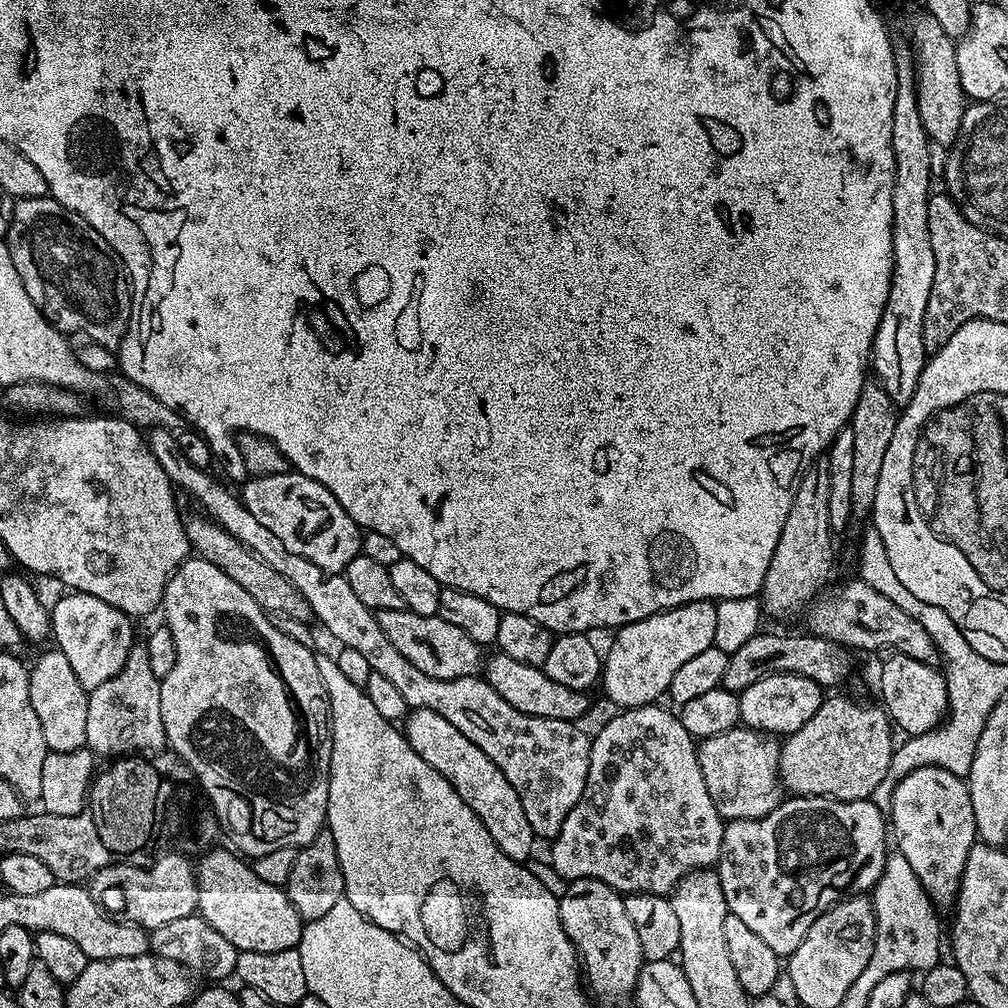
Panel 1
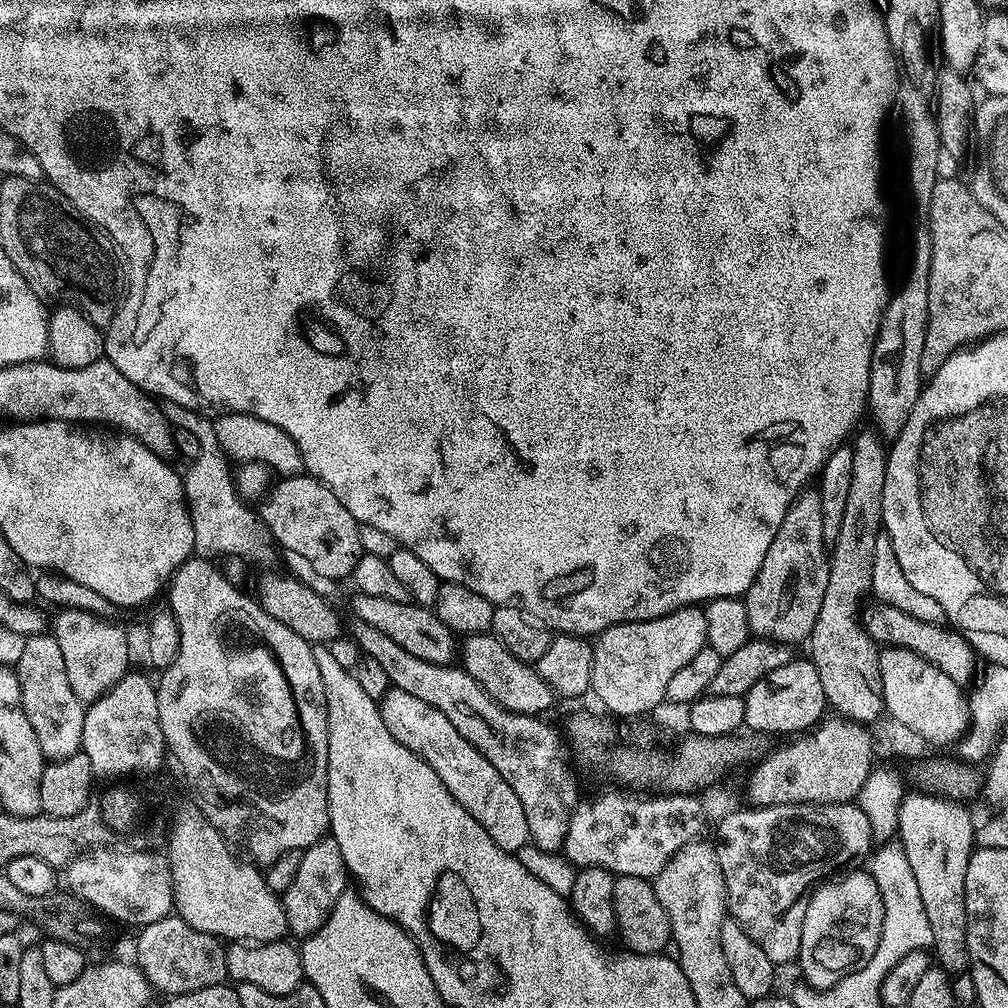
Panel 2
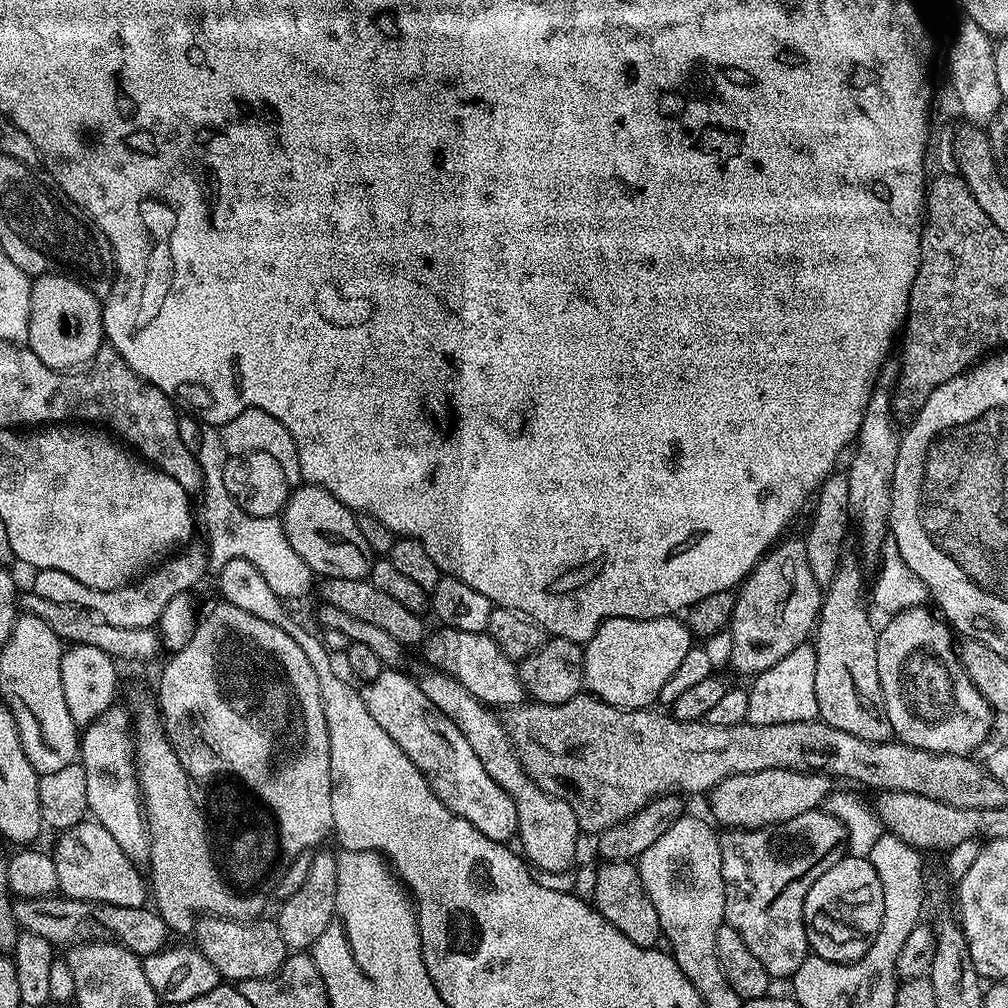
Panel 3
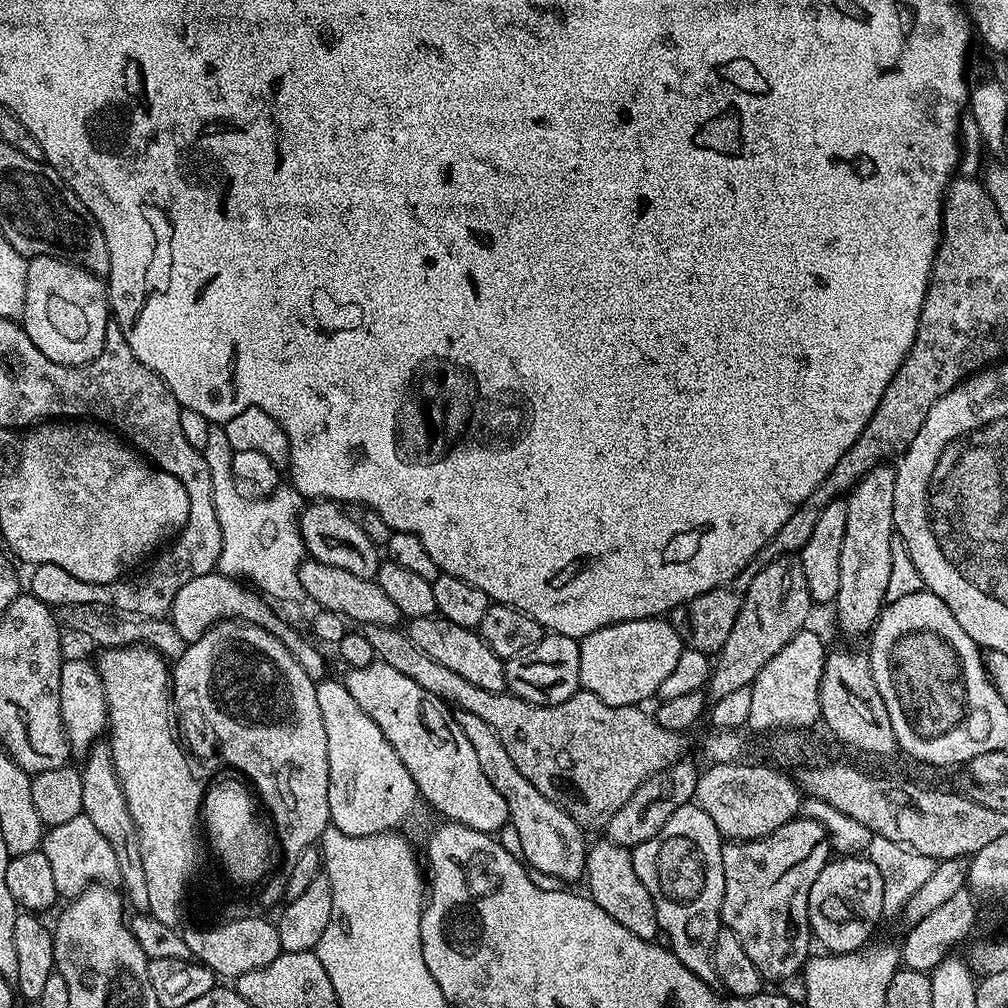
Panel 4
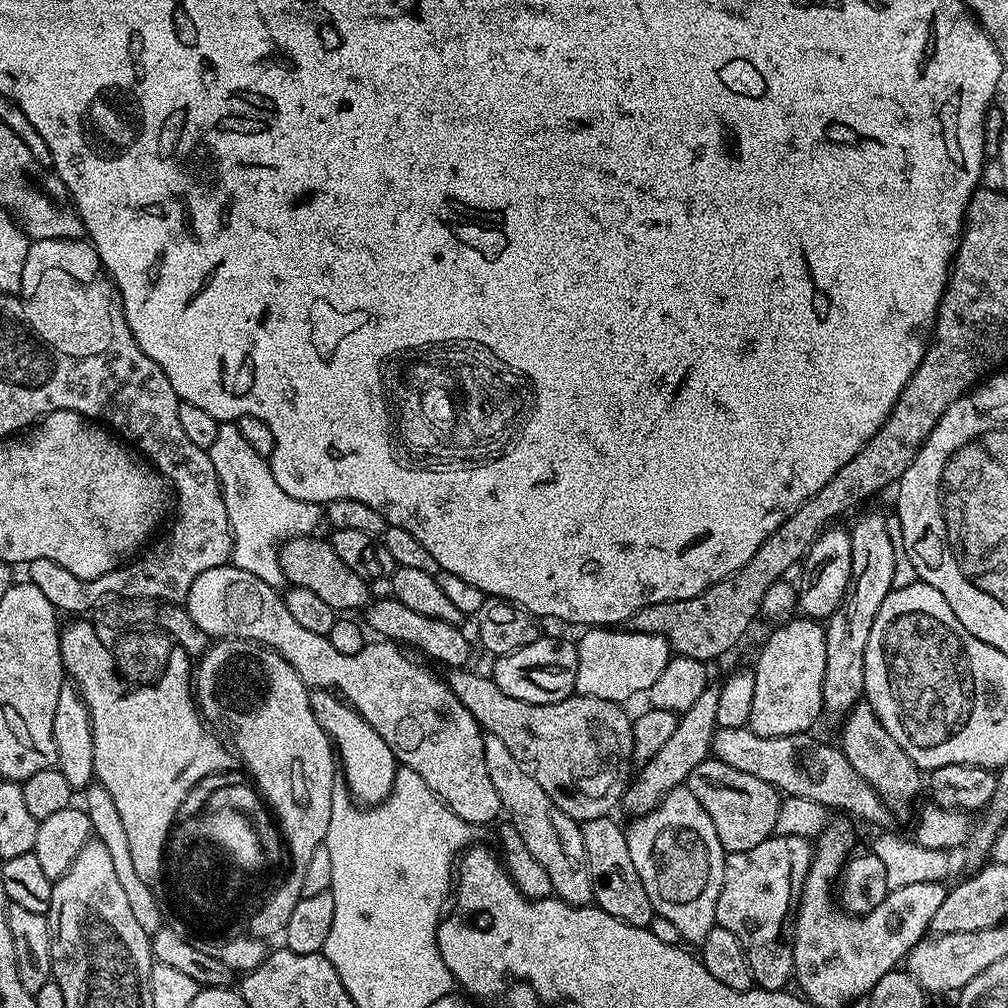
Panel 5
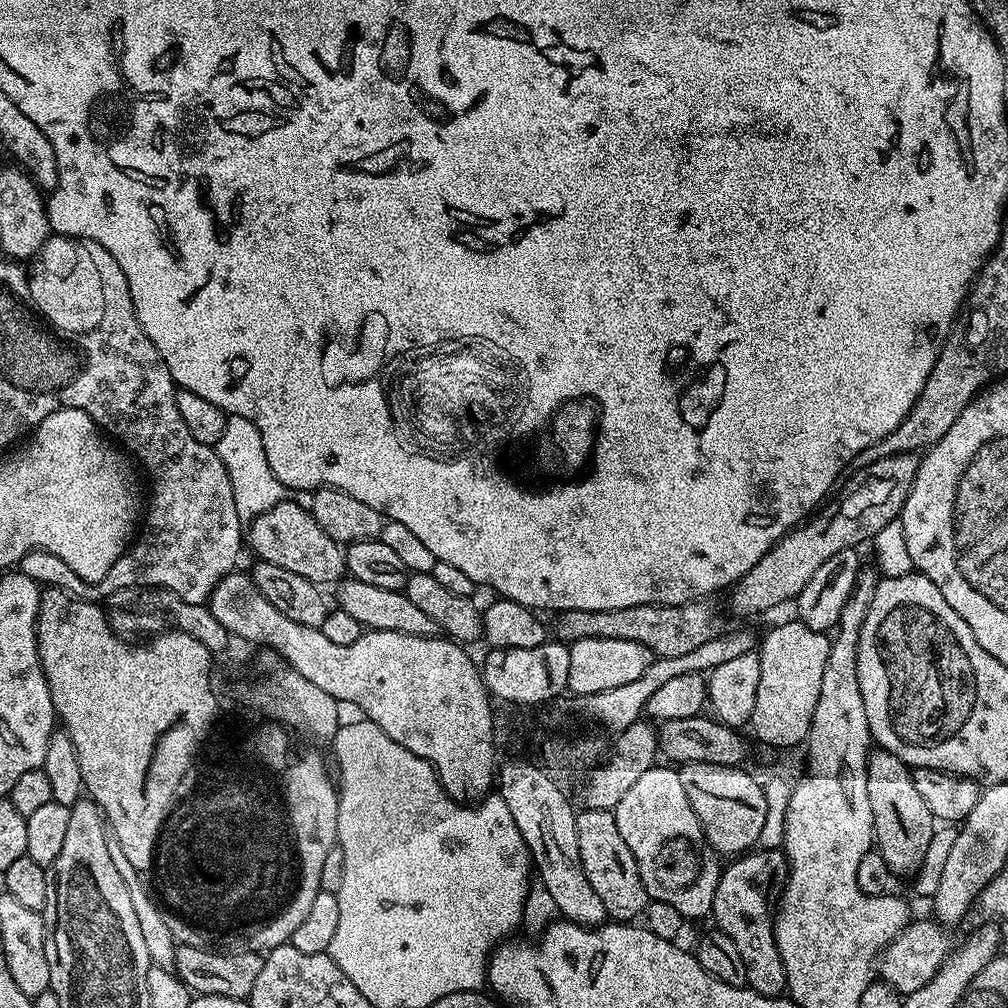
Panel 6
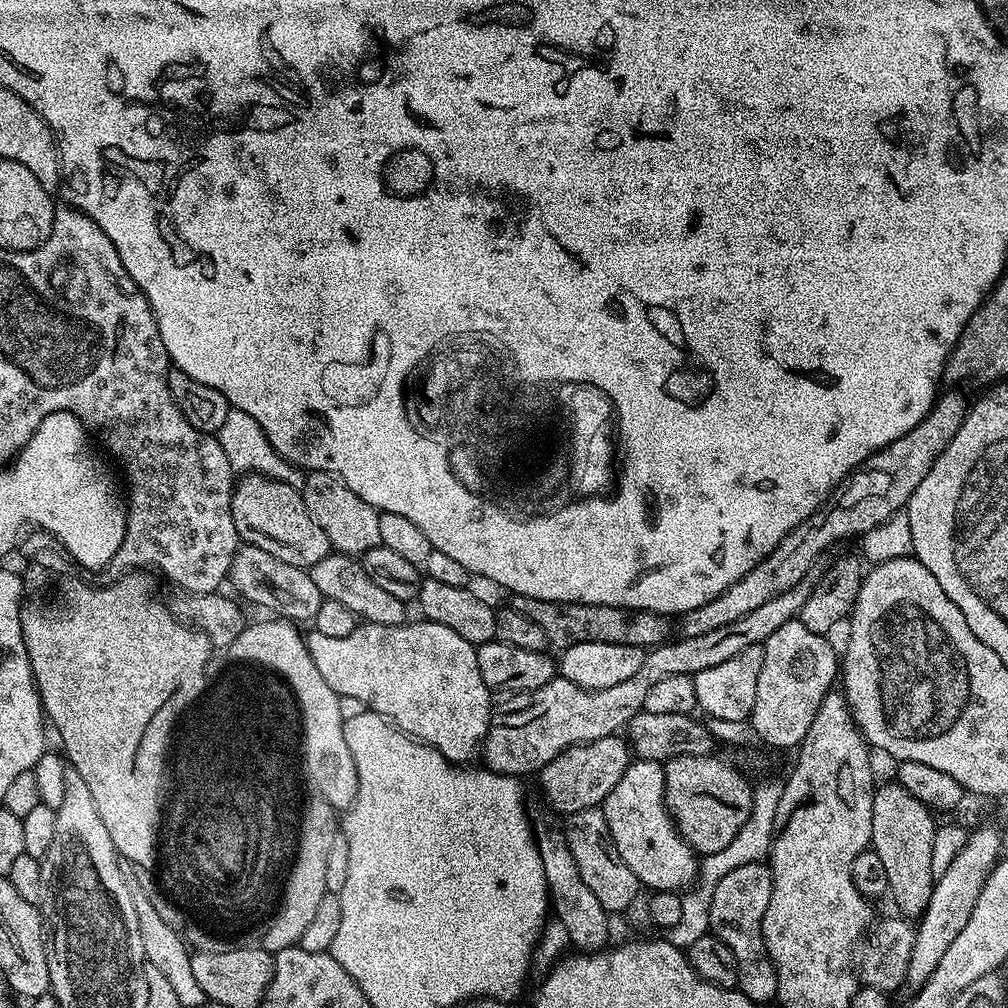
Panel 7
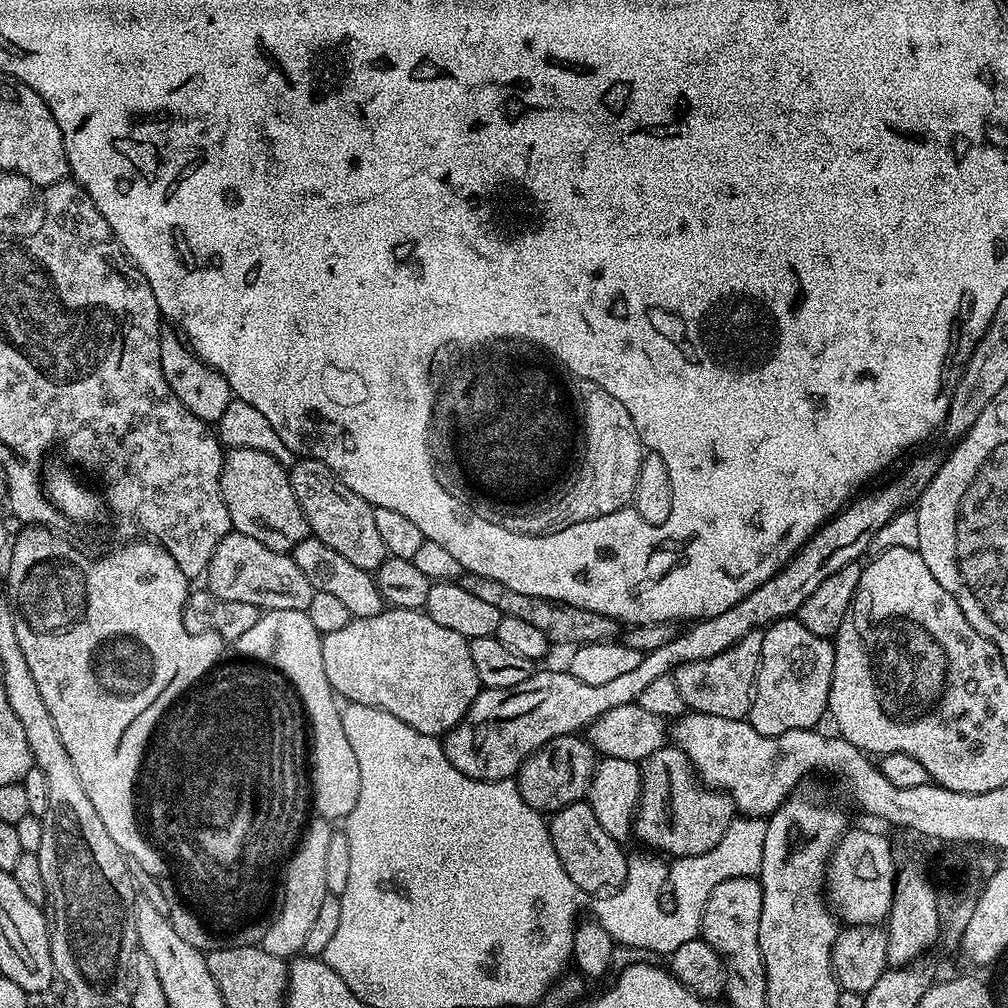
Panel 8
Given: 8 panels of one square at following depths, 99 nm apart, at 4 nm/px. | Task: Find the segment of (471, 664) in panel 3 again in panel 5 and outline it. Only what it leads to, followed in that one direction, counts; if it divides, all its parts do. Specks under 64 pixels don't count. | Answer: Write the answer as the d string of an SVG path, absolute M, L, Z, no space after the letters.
M391 598L375 600L373 599L367 605L363 613L365 616L362 617L369 633L377 632L380 635L377 637L407 646L409 649L417 648L422 655L429 656L430 659L437 660L440 664L445 664L445 669L448 670L463 668L469 663L467 660L472 656L472 648L468 645L467 638L464 637L463 627L450 622L438 622L438 618L426 618L426 614L418 614L415 610L402 606L402 602Z

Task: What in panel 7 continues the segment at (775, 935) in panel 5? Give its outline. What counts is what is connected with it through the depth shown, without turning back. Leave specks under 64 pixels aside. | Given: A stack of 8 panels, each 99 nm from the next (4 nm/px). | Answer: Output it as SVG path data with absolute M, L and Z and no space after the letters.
M767 863L738 866L738 870L730 870L718 886L714 886L714 894L710 898L711 935L717 936L726 946L730 946L730 954L734 954L734 962L738 962L738 978L736 988L746 998L753 1000L757 1006L773 1003L778 990L776 967L772 964L770 954L766 950L766 942L762 934L762 918L766 914L766 906L770 906L772 893L772 871Z

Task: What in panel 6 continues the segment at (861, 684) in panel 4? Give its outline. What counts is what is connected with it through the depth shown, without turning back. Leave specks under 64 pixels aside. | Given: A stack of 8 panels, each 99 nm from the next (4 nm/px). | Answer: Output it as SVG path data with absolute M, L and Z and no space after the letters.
M882 747L869 751L868 777L866 778L866 794L870 794L870 810L874 814L874 848L882 854L889 872L919 872L922 862L926 858L926 849L930 846L930 838L934 838L938 821L930 814L926 801L918 794L914 787L914 780L909 765L903 764L894 754L890 754Z

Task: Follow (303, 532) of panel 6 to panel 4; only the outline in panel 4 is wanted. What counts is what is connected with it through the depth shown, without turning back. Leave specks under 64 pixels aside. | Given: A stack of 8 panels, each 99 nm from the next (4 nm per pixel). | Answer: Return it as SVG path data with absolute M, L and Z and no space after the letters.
M308 558L300 565L298 580L302 582L302 590L305 597L313 600L317 609L333 612L343 616L345 621L356 626L373 624L374 626L397 627L402 617L398 606L386 594L382 594L382 586L378 586L375 580L358 578L358 574L350 574L350 570L338 570L338 566L326 566L322 562Z

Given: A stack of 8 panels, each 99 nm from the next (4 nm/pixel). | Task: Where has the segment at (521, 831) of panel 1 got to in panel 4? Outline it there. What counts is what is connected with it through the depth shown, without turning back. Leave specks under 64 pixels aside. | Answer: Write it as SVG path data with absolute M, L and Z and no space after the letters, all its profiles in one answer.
M374 663L370 666L353 668L343 677L342 682L346 690L350 690L350 698L362 706L362 710L370 718L374 718L374 726L386 734L386 742L394 746L394 754L402 758L402 766L410 770L410 778L414 778L416 791L421 797L428 799L428 804L436 812L441 812L445 821L470 826L470 830L499 833L499 828L509 823L506 798L494 790L490 778L482 774L482 766L478 763L478 757L474 754L474 746L470 746L466 734L462 734L462 726L458 726L453 709L443 700L439 700L434 694L422 690L418 682L406 678L406 674L398 674L394 666L386 666L382 663Z

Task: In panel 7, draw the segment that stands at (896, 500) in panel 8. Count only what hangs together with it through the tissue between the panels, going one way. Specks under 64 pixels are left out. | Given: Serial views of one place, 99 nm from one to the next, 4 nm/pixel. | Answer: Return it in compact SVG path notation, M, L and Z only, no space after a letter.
M811 579L798 582L786 594L778 594L778 598L770 598L770 602L758 606L758 610L750 610L746 618L738 622L730 622L730 626L722 626L718 630L710 630L710 634L701 634L699 638L679 638L673 639L666 644L658 644L645 655L642 666L638 666L638 671L632 677L626 678L626 682L618 682L618 686L606 686L606 690L586 690L582 686L574 686L574 682L563 678L557 678L546 682L538 690L527 694L520 694L515 697L516 705L508 708L505 712L497 711L492 720L488 723L488 733L484 735L482 745L482 757L486 763L487 771L500 772L503 776L515 776L525 778L531 774L539 773L540 769L548 765L562 750L566 750L575 744L589 744L598 738L615 736L621 730L627 729L631 720L639 712L644 711L646 702L646 690L654 686L654 682L659 682L661 678L666 678L666 674L686 674L695 676L697 672L708 669L710 666L718 666L718 662L726 662L726 658L734 658L734 654L739 654L741 650L746 650L746 646L763 644L778 626L786 626L786 622L797 619L806 602L806 598L812 593L813 581Z

